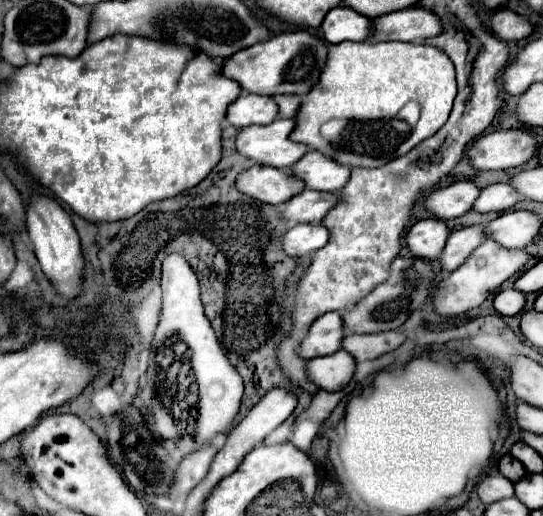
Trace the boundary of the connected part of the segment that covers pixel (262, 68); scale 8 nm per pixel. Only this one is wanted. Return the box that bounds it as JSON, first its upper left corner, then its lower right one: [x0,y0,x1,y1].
[220,31,328,97]

